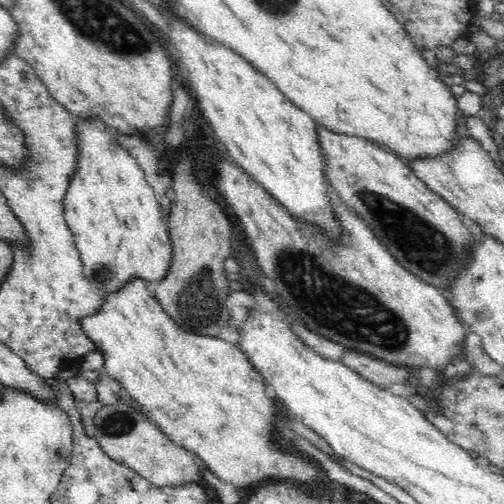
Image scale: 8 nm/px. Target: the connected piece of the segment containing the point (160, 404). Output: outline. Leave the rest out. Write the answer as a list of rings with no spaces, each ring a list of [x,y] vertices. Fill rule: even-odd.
[[[131,278],[122,288],[106,293],[102,299],[103,305],[95,313],[79,320],[82,330],[95,344],[97,351],[104,355],[104,370],[142,406],[142,410],[170,440],[200,457],[220,480],[238,488],[259,486],[266,481],[282,481],[297,486],[306,484],[302,489],[307,492],[332,491],[312,459],[295,448],[286,450],[281,446],[276,428],[285,424],[287,412],[276,398],[266,395],[262,375],[234,344],[219,337],[200,336],[180,328],[164,311],[160,301],[150,294],[144,279]]]

